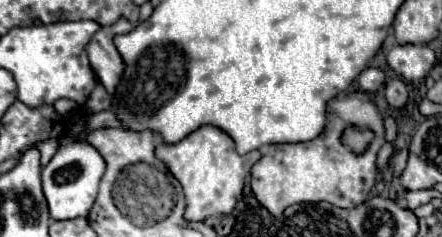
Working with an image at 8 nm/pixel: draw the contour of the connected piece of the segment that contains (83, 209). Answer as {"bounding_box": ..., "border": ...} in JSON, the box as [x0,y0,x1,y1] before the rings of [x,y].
{"bounding_box":[41,136,105,220],"border":[[[75,136],[61,138],[59,152],[41,172],[43,194],[45,194],[51,218],[53,220],[73,220],[79,216],[87,216],[97,198],[99,180],[103,172],[105,172],[105,162],[93,146],[89,146],[87,142],[81,142]]]}

